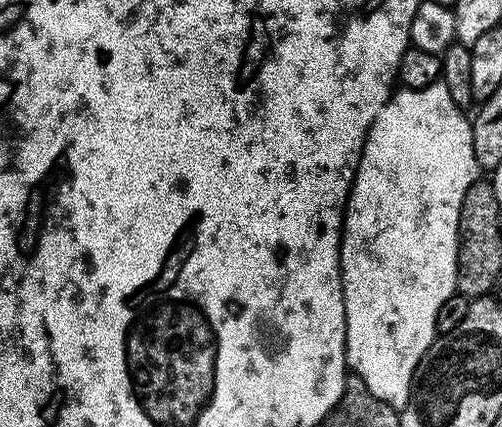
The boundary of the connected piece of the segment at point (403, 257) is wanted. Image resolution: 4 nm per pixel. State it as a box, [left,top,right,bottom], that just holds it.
[339,84,481,410]

